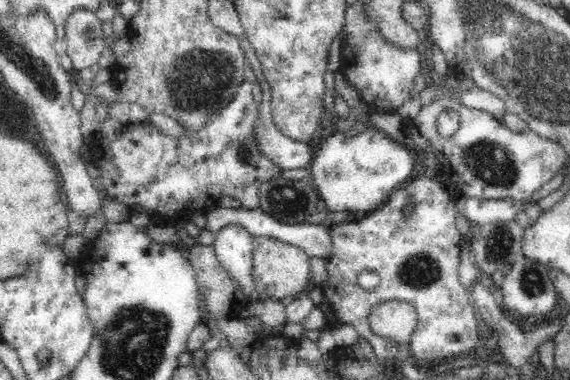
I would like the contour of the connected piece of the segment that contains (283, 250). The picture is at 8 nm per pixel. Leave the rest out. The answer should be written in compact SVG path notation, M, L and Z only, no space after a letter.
M253 237L251 275L253 275L253 286L257 289L260 300L281 300L285 296L299 294L310 280L309 259L309 255L297 246L285 244L274 238Z

